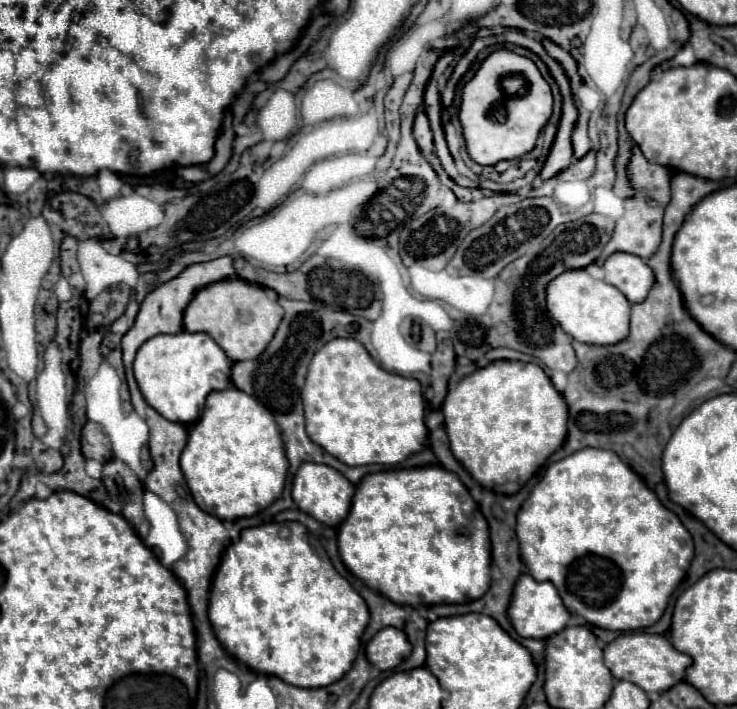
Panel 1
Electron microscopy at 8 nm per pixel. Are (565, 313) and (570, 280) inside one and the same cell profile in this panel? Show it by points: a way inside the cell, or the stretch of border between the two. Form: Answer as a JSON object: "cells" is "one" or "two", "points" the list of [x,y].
{"cells":"one","points":[[566,297]]}

